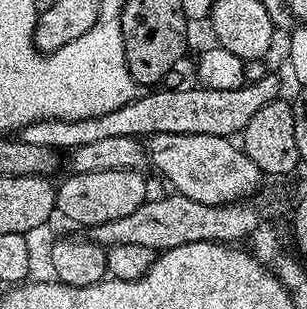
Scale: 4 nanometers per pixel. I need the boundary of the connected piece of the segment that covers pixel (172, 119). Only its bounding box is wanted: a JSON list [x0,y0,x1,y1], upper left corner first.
[20,74,279,153]

